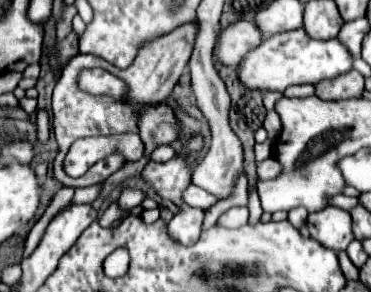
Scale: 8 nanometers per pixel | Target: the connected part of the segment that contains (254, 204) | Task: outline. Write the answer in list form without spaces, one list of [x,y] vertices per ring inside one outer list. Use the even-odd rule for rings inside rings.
[[[256,191],[250,193],[250,201],[248,201],[248,209],[250,209],[250,225],[256,225],[260,221],[260,215],[262,215],[263,210],[260,207],[260,199],[256,195]]]

